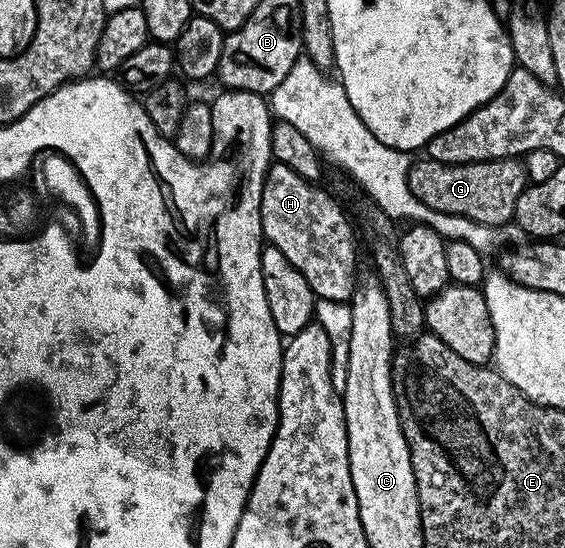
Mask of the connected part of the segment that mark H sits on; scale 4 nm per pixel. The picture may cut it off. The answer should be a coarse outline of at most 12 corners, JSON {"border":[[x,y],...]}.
{"border":[[274,162],[261,234],[317,299],[349,303],[357,243],[317,183]]}

